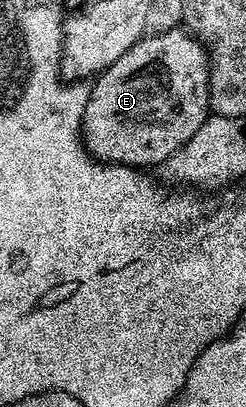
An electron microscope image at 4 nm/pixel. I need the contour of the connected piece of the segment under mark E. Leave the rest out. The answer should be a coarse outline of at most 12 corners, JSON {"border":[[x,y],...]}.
{"border":[[143,36],[93,79],[82,145],[161,167],[210,113],[205,46]]}

